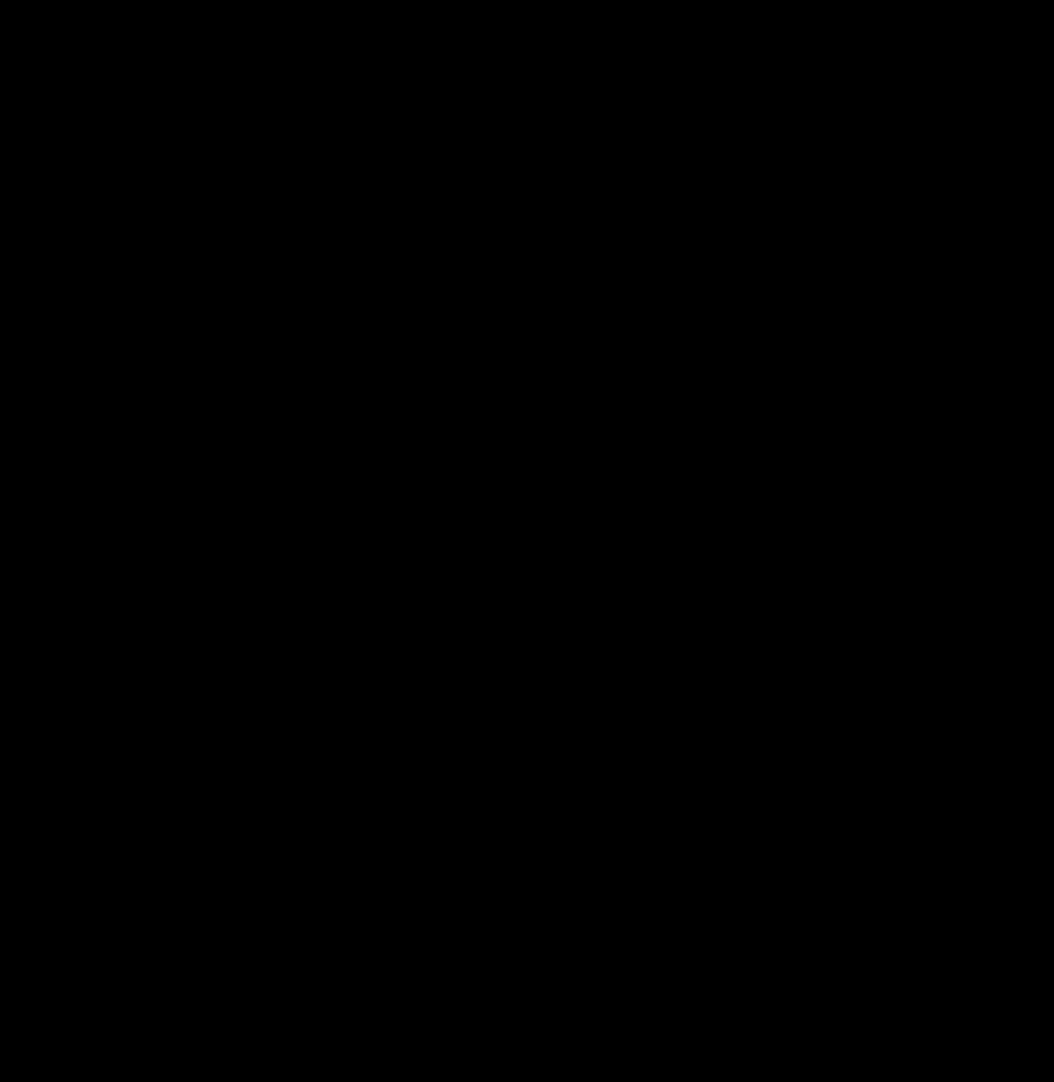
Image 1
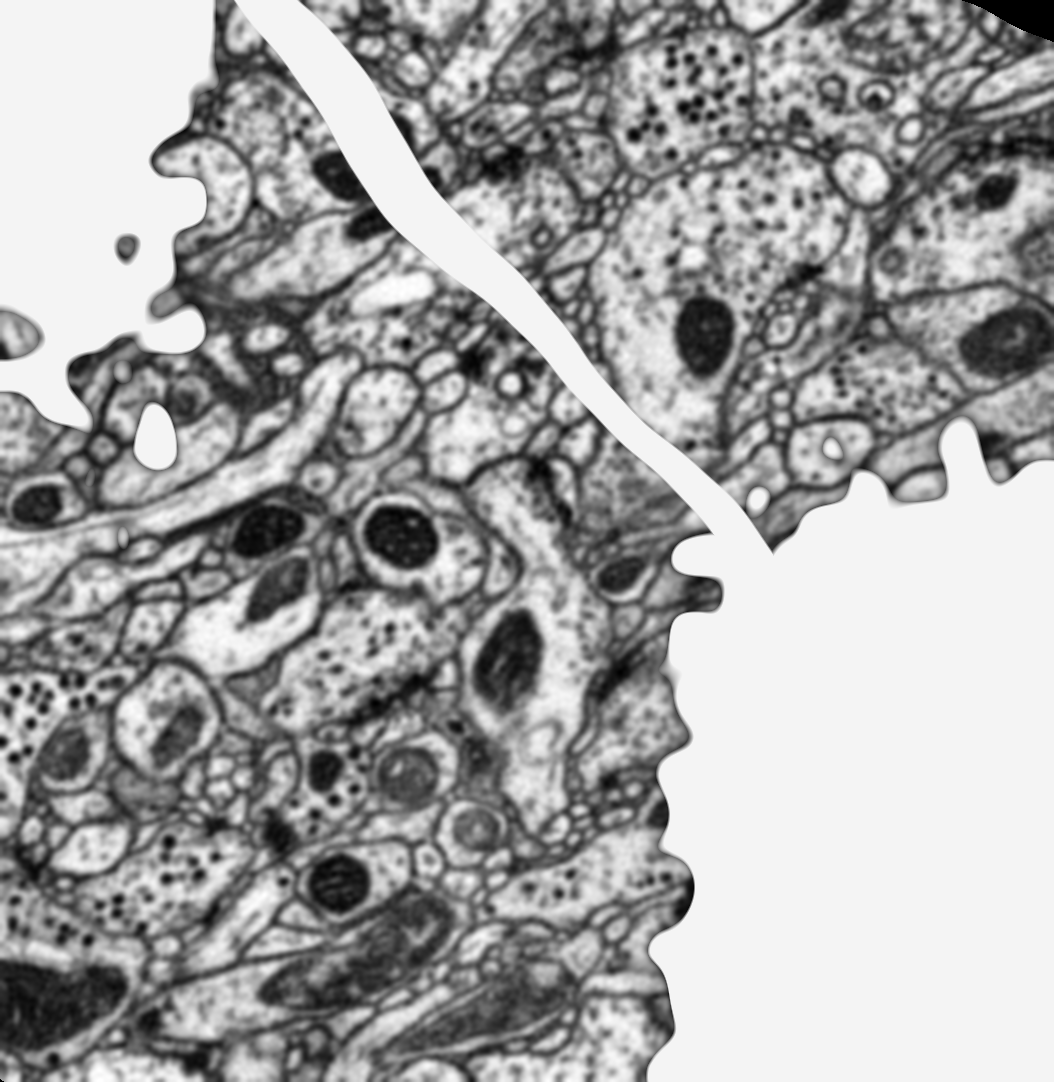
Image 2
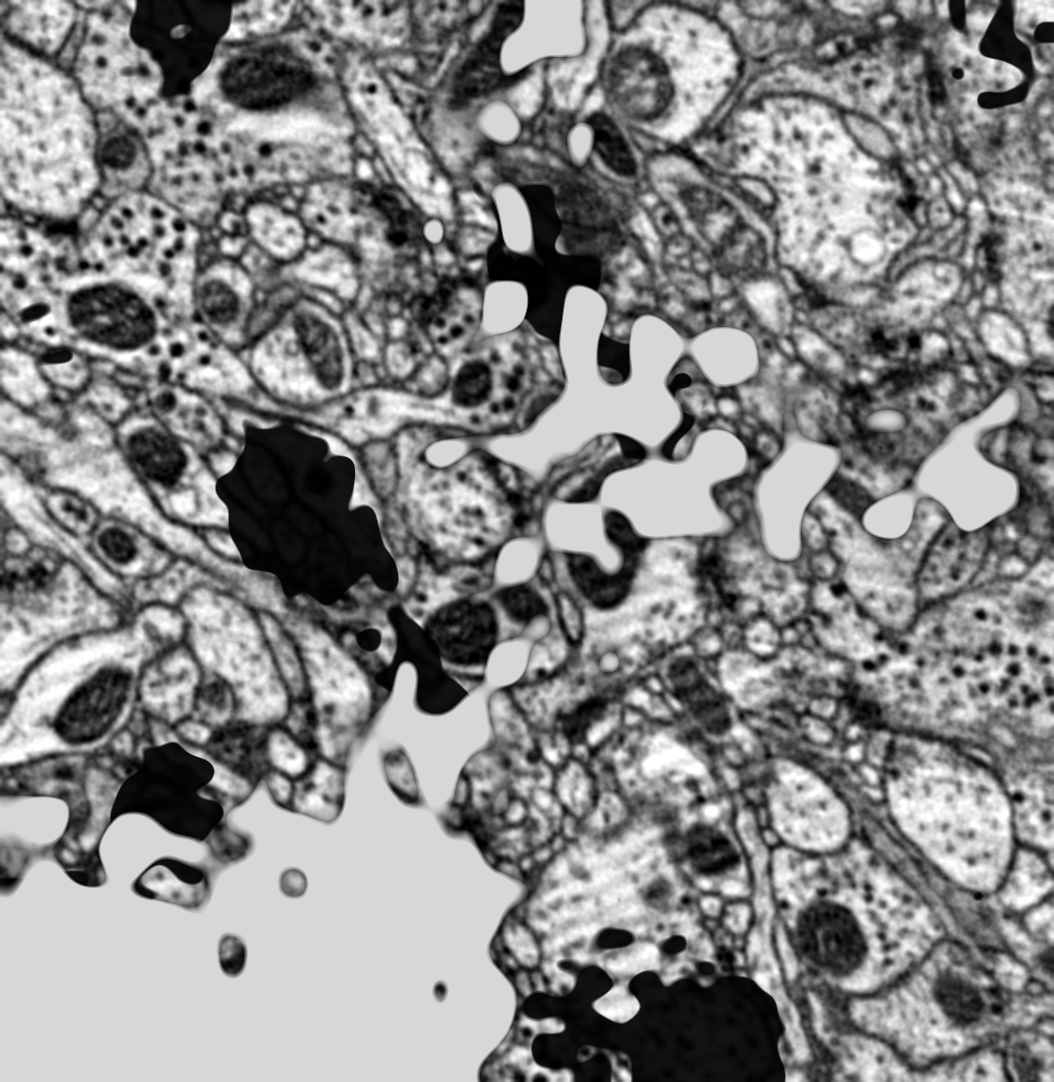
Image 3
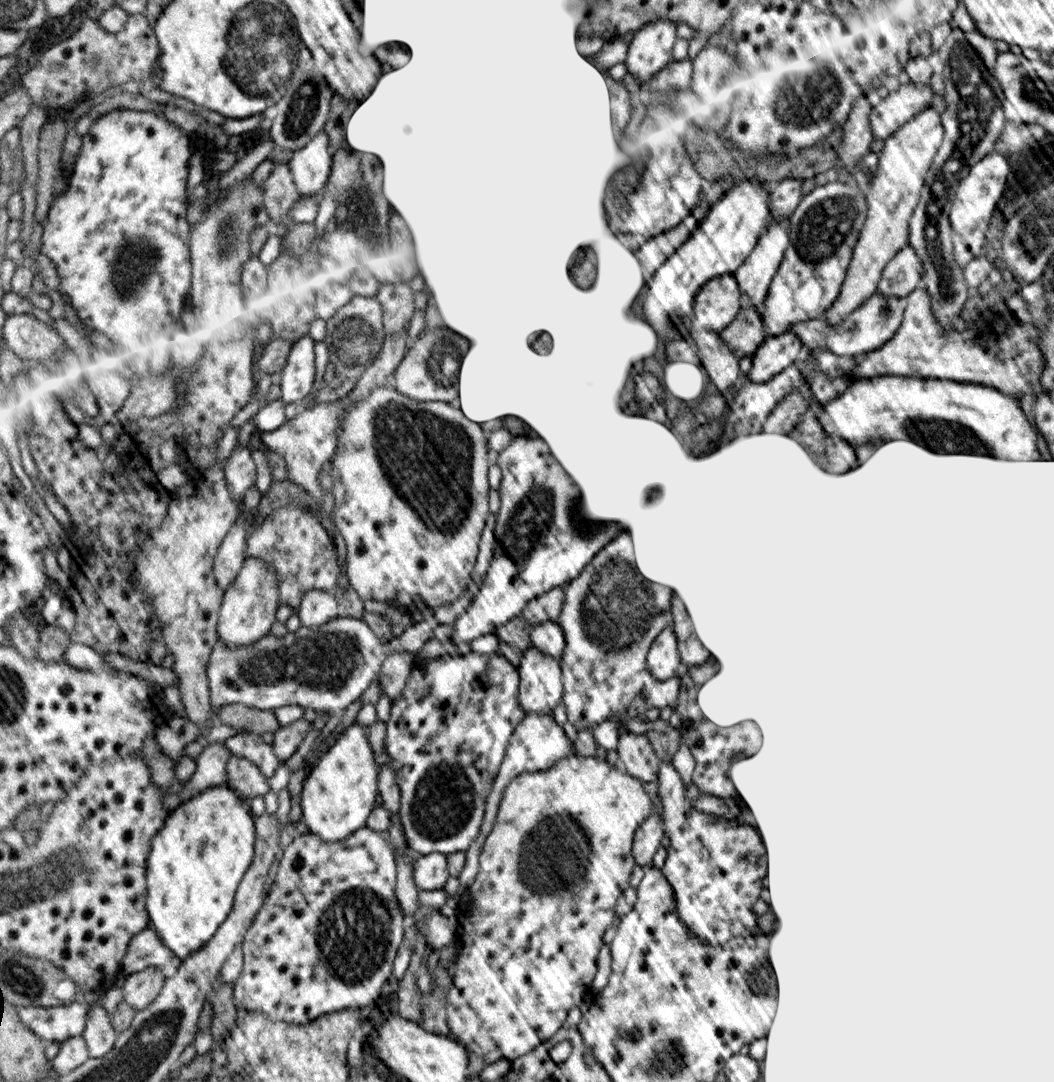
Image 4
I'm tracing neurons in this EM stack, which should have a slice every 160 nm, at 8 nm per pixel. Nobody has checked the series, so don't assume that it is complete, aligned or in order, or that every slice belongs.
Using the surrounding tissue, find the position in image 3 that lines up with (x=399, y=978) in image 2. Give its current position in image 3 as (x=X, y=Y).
(x=602, y=202)

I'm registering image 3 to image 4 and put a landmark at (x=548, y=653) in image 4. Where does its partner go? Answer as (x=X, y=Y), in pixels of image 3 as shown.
(x=556, y=747)

